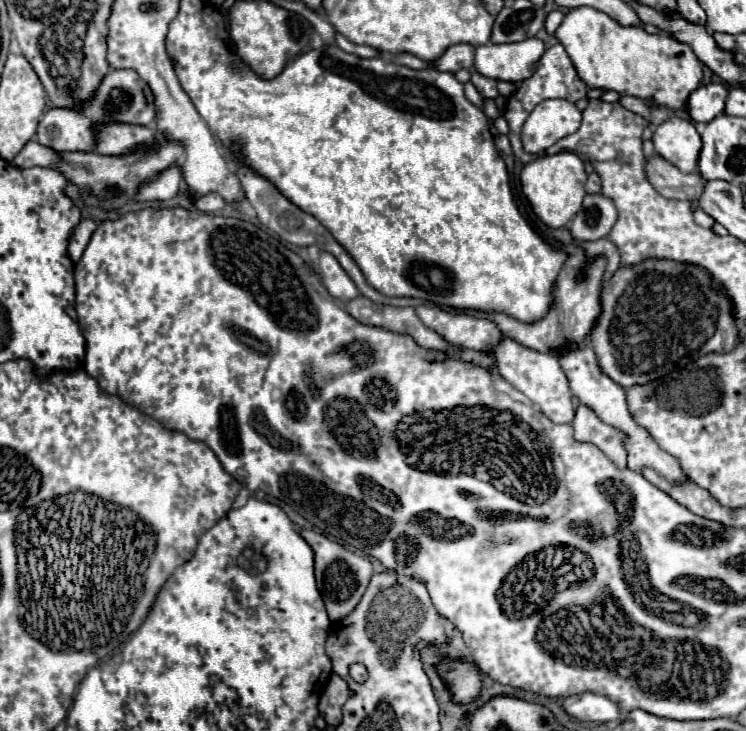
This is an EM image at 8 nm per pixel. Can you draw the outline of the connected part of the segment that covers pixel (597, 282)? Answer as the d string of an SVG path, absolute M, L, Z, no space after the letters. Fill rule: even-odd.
M572 240L570 244L560 244L560 248L566 250L570 254L570 258L562 266L560 276L556 280L556 286L554 286L554 302L556 304L548 312L546 318L542 318L534 324L522 324L506 314L498 314L498 312L490 312L490 314L476 312L472 316L484 316L486 320L492 320L496 324L496 328L500 328L502 336L508 336L508 338L516 340L518 344L524 344L526 348L532 348L536 352L560 354L570 344L584 348L588 344L588 338L600 316L600 288L602 288L602 276L604 276L608 260L604 256L596 256L596 258L586 256L584 248L576 240Z

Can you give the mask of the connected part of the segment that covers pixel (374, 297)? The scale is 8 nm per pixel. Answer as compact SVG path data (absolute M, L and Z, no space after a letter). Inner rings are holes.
M240 160L240 162L236 164L234 176L240 180L248 202L252 204L252 208L254 208L256 214L258 214L258 220L260 220L266 228L270 228L270 230L276 232L282 240L286 240L286 242L290 242L290 244L294 244L294 246L318 246L320 250L334 254L334 256L338 258L340 266L346 270L346 274L348 274L348 276L354 280L354 284L358 286L360 294L364 294L364 296L370 298L372 302L388 304L388 306L420 306L420 304L426 304L426 302L422 302L422 300L418 300L418 298L390 298L390 296L384 296L384 294L380 294L378 290L374 290L374 288L366 282L364 274L360 272L360 268L358 268L358 264L352 260L352 256L334 240L334 236L330 234L330 230L324 228L312 214L308 214L308 212L300 210L298 206L294 206L268 178L258 176L252 168L248 168L244 160Z

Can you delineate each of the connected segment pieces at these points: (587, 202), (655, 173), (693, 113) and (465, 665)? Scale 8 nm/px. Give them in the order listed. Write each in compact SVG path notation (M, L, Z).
M586 194L580 212L572 218L570 232L578 240L600 240L610 234L614 222L618 220L616 206L604 194Z
M652 156L646 160L648 182L664 196L674 200L698 200L704 190L704 178L698 172L684 174L674 164L668 164L662 156Z
M704 84L688 96L688 114L694 122L710 122L724 112L728 90L724 84Z
M442 658L442 662L436 666L436 672L446 684L454 704L470 704L480 698L482 676L474 662Z

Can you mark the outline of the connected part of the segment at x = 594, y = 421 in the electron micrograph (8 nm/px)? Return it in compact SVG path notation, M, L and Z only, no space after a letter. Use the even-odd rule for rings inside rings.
M580 404L576 410L576 418L572 422L574 438L580 442L596 444L618 468L626 468L626 448L624 448L624 434L610 424L604 424L592 408Z

